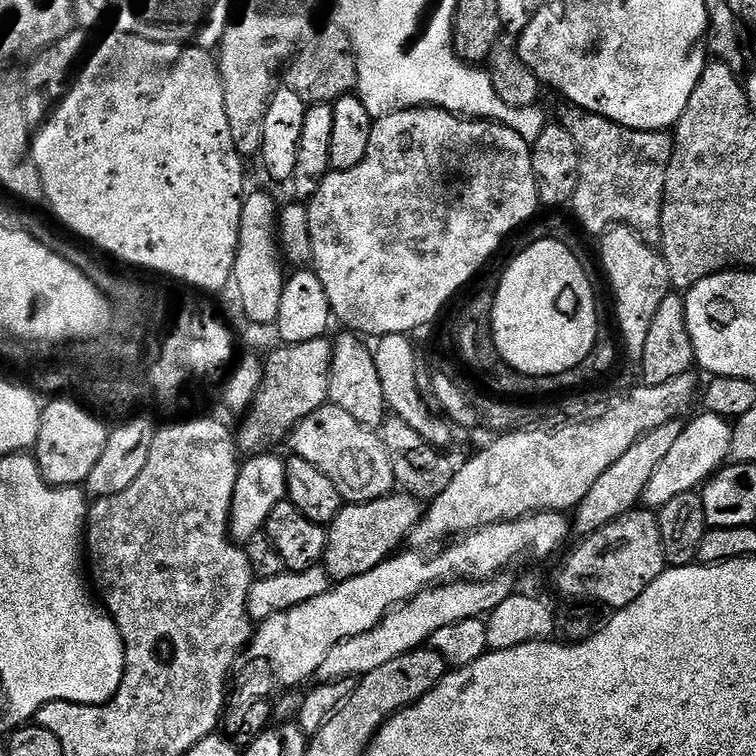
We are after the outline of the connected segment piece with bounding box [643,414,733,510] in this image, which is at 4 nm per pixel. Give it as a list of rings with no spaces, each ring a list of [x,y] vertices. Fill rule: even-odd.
[[[700,414],[697,420],[689,419],[684,425],[682,438],[678,438],[678,442],[674,442],[670,449],[670,454],[658,462],[658,470],[654,470],[654,478],[650,478],[650,486],[646,486],[644,491],[643,503],[649,509],[659,510],[666,502],[670,502],[670,498],[697,491],[729,459],[732,429],[733,425],[720,416]]]

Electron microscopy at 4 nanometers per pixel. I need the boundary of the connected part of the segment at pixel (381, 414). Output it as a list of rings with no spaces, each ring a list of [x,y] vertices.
[[[351,330],[341,333],[340,337],[332,340],[329,401],[346,410],[346,414],[350,414],[350,418],[355,418],[362,426],[379,429],[386,419],[386,405],[382,394],[382,378],[378,378],[378,366],[374,362],[374,351],[369,345],[368,348],[364,345],[367,343],[357,333]]]

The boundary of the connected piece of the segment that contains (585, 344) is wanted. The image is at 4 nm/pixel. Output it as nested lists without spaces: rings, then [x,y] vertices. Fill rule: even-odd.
[[[540,240],[527,245],[525,252],[509,266],[492,300],[492,333],[502,358],[510,367],[527,376],[557,376],[578,366],[590,354],[602,321],[596,313],[596,292],[580,265],[577,253],[557,240]]]

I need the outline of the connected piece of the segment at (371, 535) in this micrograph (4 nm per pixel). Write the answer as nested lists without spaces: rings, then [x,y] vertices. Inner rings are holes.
[[[393,494],[365,504],[345,503],[340,513],[327,525],[328,541],[322,567],[333,581],[349,580],[374,570],[411,537],[422,515],[421,501],[407,494]]]

